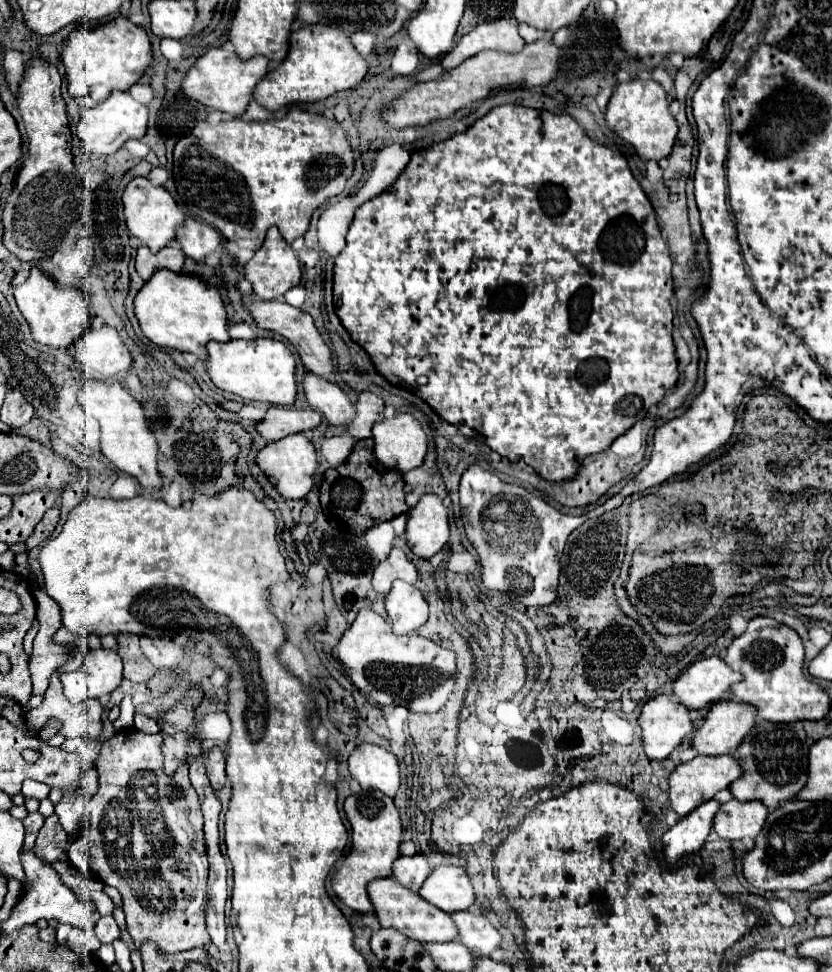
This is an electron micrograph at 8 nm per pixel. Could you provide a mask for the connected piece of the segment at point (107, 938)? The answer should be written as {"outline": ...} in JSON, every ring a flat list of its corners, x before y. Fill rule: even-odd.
{"outline":[[112,914,100,916,100,920,96,922,96,936,100,938,102,944,114,942,120,936,120,926,116,924,116,920,114,920]]}

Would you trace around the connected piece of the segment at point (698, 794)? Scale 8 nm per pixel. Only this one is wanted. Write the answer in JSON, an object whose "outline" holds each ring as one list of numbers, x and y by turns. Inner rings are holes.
{"outline":[[696,756,694,760,680,764,670,776,670,790,668,790,670,808,674,812,678,812,680,816,686,816,700,804,712,800,716,792,728,788,742,774,744,774,744,770,734,756]]}

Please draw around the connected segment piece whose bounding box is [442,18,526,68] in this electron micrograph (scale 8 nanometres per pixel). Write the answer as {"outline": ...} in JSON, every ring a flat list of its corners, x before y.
{"outline":[[494,20,478,24,472,32,462,36,462,40,444,56,444,68,456,68,464,60,472,58,482,50,500,50,500,52,520,52,524,48,524,38,518,34,518,26,510,20]]}

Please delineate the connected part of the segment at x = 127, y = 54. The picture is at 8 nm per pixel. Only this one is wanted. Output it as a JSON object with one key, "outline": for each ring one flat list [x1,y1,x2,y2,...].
{"outline":[[112,18,96,28,76,28,62,52,70,96,88,96,92,102,104,102,114,90,126,92,136,84,152,64,152,44,146,30,128,18]]}

